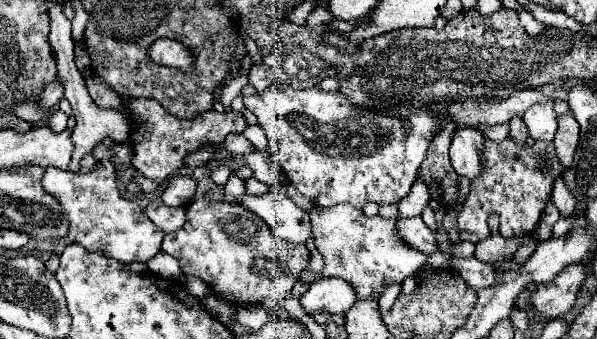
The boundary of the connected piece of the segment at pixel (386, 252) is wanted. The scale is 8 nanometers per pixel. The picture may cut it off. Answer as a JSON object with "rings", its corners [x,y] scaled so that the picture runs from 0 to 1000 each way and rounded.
{"rings":[[[558,605],[551,617],[544,611],[524,611],[521,628],[521,670],[524,670],[524,699],[528,699],[528,729],[541,752],[544,794],[541,811],[548,817],[571,817],[598,864],[598,882],[615,882],[621,870],[638,870],[652,841],[675,841],[675,829],[688,811],[698,811],[702,794],[715,776],[715,752],[702,746],[698,735],[685,729],[665,687],[665,646],[642,646],[638,634],[615,640],[605,617],[591,605]]]}

